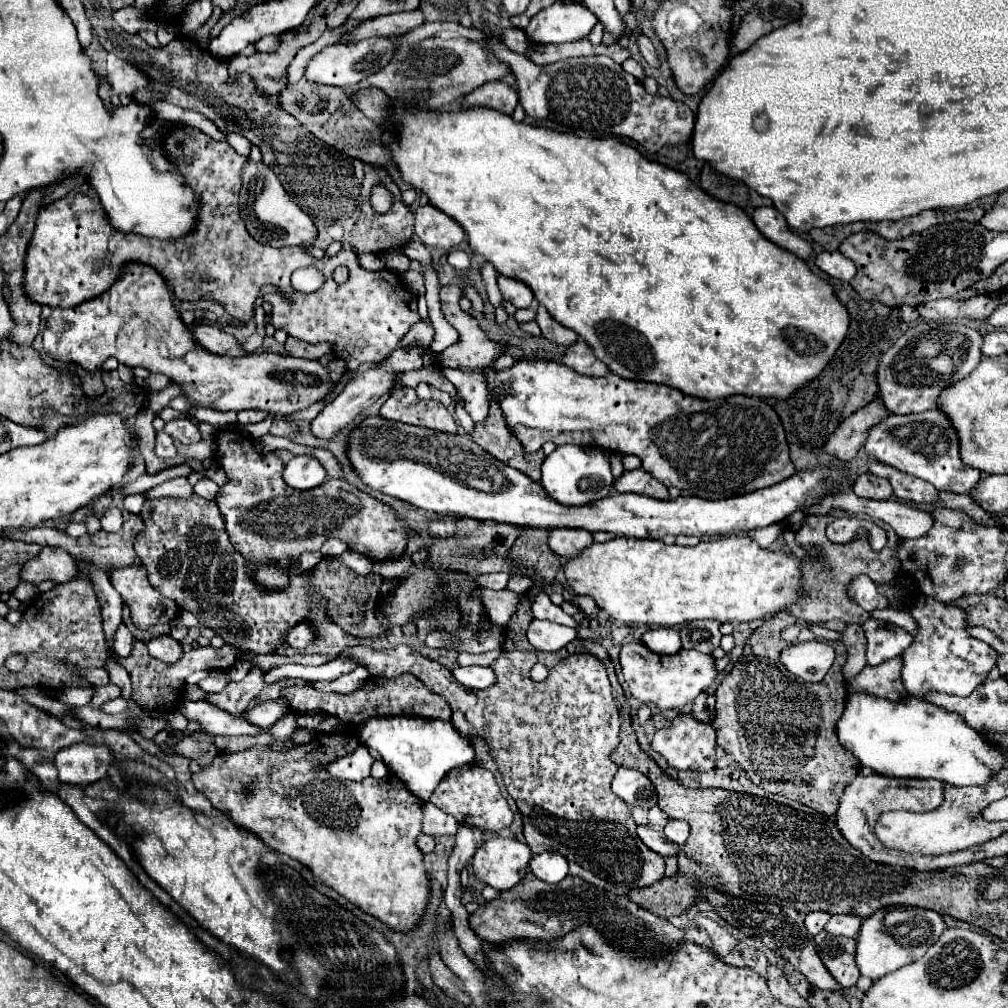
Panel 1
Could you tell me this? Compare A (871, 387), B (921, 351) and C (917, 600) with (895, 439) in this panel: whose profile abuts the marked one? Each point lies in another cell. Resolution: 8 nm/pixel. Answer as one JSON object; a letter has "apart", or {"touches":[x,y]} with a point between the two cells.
{"A":"apart","B":{"touches":[913,413]},"C":"apart"}

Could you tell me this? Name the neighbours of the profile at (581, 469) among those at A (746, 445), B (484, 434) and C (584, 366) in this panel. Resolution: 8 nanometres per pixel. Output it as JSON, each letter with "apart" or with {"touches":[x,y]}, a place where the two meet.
{"A":{"touches":[585,445]},"B":{"touches":[540,469]},"C":"apart"}

